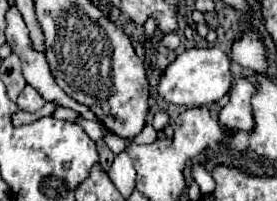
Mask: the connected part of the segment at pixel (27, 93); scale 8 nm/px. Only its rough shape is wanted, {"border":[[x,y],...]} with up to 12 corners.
{"border":[[31,85],[21,91],[17,105],[21,111],[35,113],[45,105]]}

